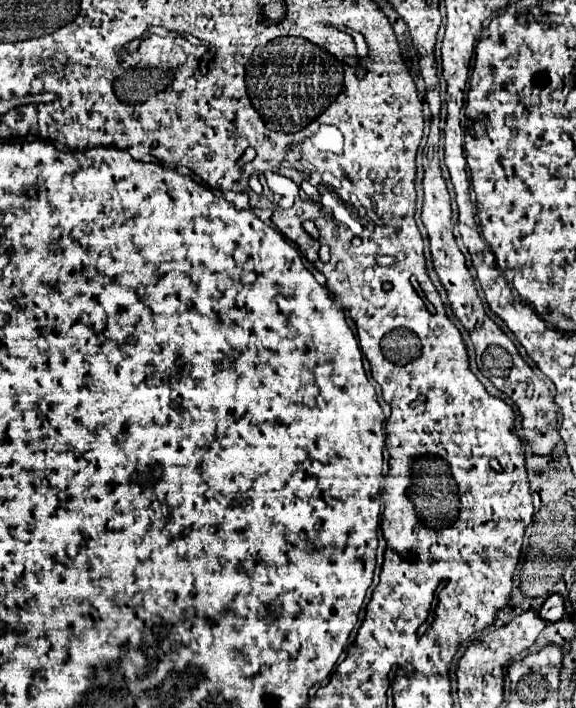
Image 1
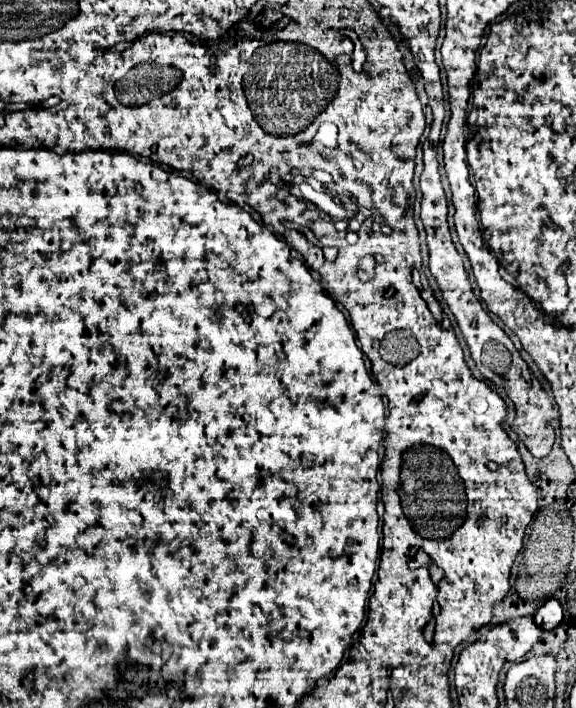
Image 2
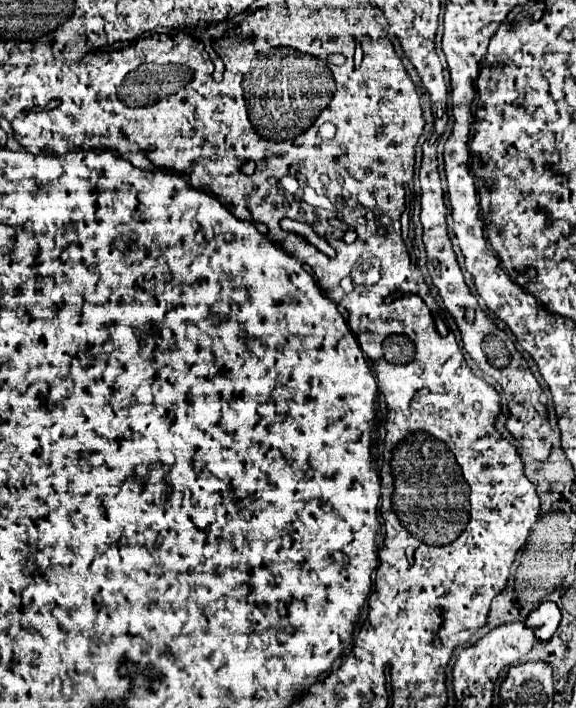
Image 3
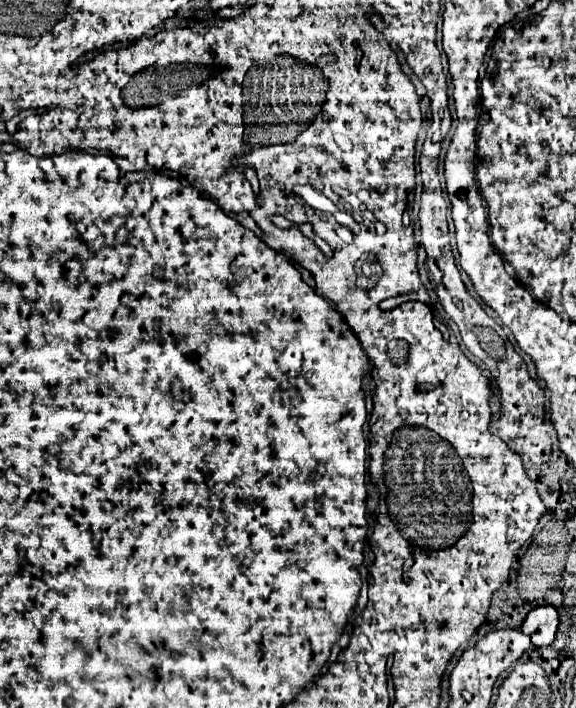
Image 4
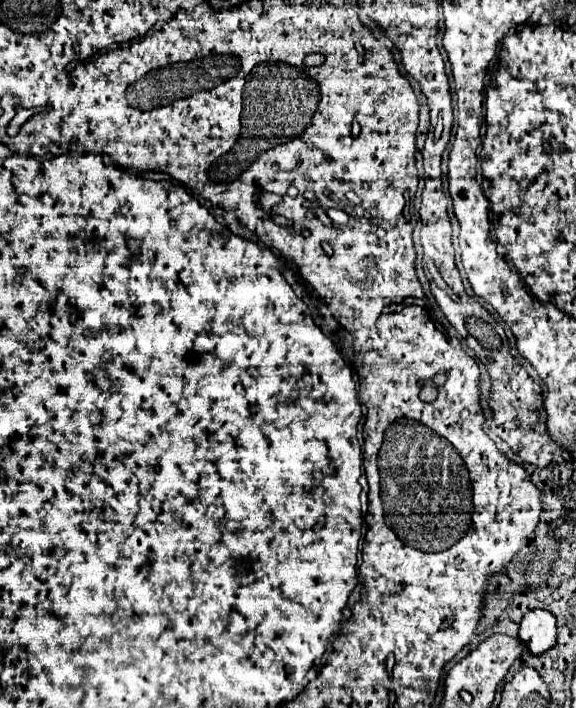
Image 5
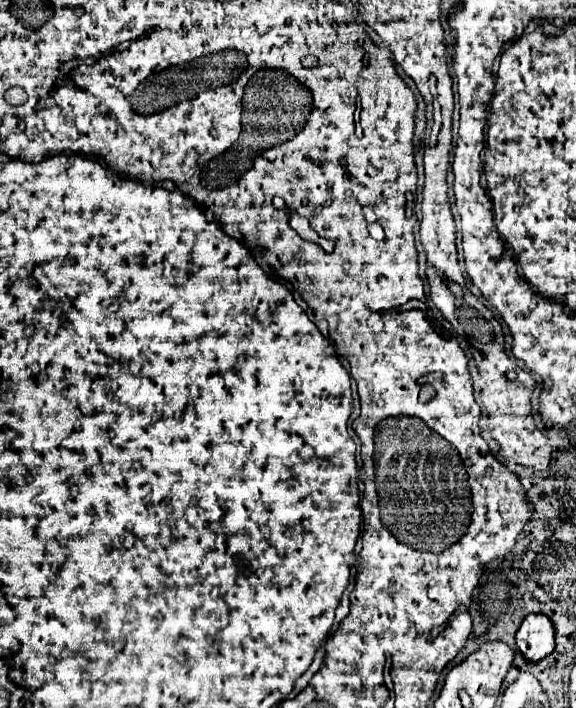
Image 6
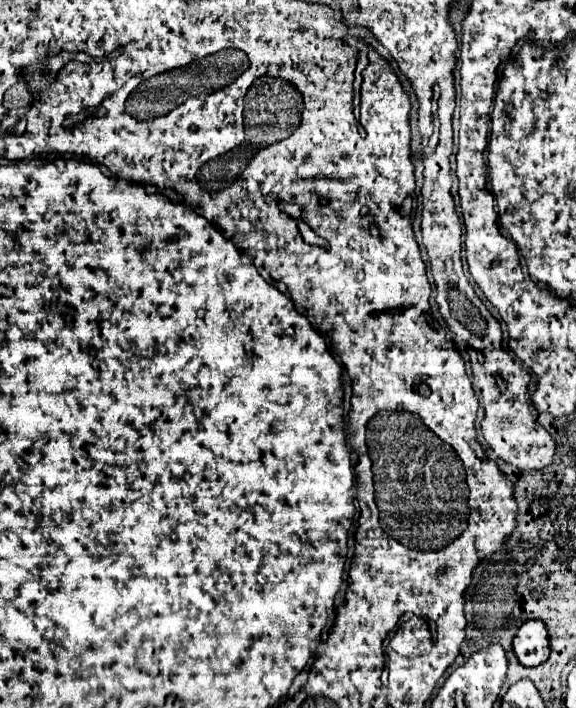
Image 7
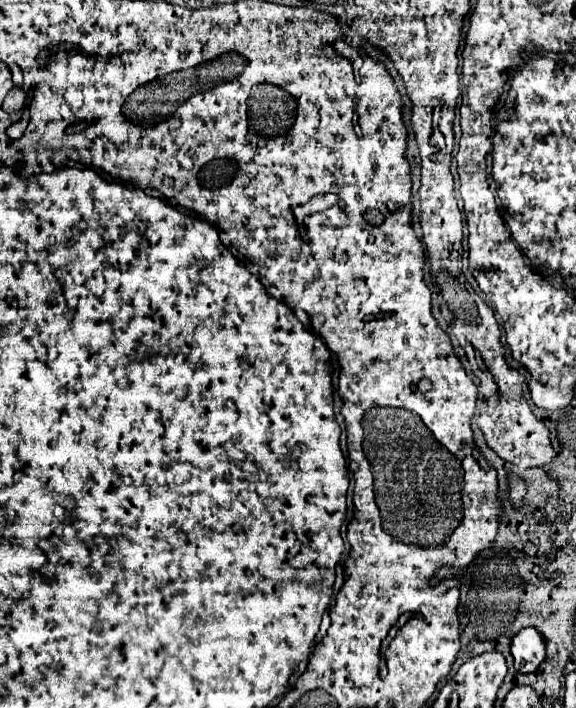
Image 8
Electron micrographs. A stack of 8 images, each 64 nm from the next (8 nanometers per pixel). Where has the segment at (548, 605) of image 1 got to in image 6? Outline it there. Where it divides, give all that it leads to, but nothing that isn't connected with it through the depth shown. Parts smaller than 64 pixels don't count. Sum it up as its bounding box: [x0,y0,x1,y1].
[516,614,554,662]

